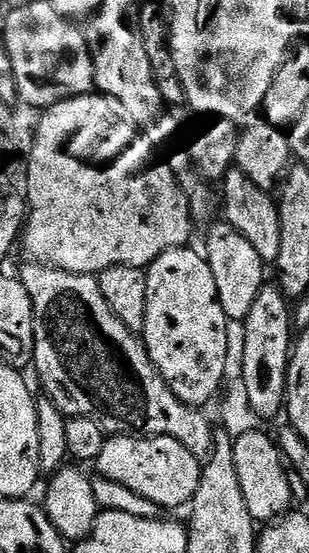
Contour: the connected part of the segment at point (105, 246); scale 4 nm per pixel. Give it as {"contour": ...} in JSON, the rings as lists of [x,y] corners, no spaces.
{"contour":[[[103,95],[71,97],[43,110],[39,117],[40,122],[36,125],[36,138],[33,139],[32,150],[28,153],[28,189],[26,185],[28,215],[22,234],[22,249],[24,245],[24,253],[28,256],[29,262],[51,265],[54,269],[71,273],[99,275],[115,265],[129,265],[144,269],[151,265],[154,259],[158,259],[158,255],[171,249],[185,248],[191,242],[188,240],[192,237],[194,222],[188,206],[188,197],[181,191],[180,184],[177,183],[168,164],[163,160],[152,161],[153,146],[144,140],[140,130],[124,116],[123,112],[109,98]]]}

